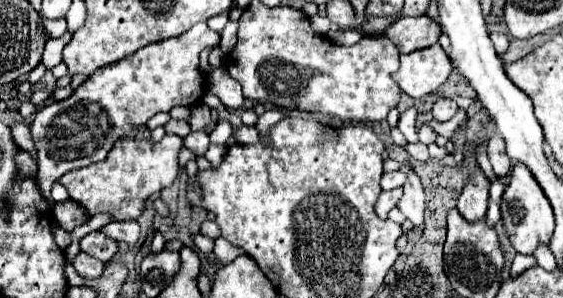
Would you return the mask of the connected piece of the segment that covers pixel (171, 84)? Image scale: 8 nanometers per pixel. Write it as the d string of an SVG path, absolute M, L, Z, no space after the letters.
M195 24L191 30L187 30L181 36L167 38L167 40L155 42L155 44L147 44L145 48L135 52L135 56L109 64L107 68L99 68L99 72L93 72L91 78L83 86L79 86L71 98L47 104L41 110L37 110L35 120L31 124L31 136L35 140L37 164L39 164L37 186L39 186L39 192L43 194L43 198L49 200L49 206L53 208L51 184L55 180L59 180L65 172L105 160L107 152L113 148L113 144L119 138L125 138L131 130L145 124L157 112L169 112L173 106L197 104L201 100L201 96L205 94L205 78L199 68L199 52L207 46L217 46L219 38L221 36L215 30L211 30L207 24Z

